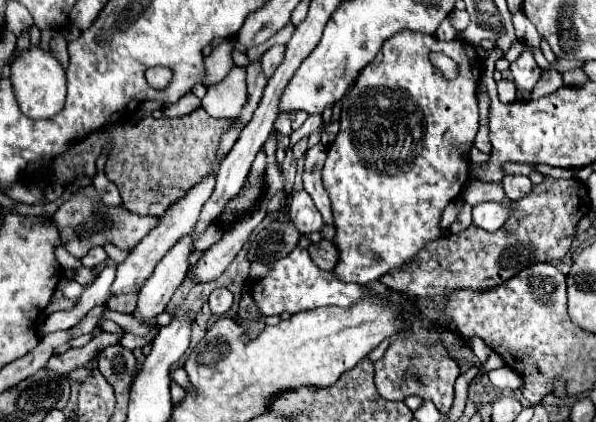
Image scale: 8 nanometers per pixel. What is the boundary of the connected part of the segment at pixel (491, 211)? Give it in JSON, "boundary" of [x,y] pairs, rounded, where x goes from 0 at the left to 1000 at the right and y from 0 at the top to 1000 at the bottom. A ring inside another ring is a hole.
{"boundary":[[[814,476],[794,491],[794,533],[814,547],[837,547],[851,528],[851,514],[857,514],[857,486],[851,481]]]}

